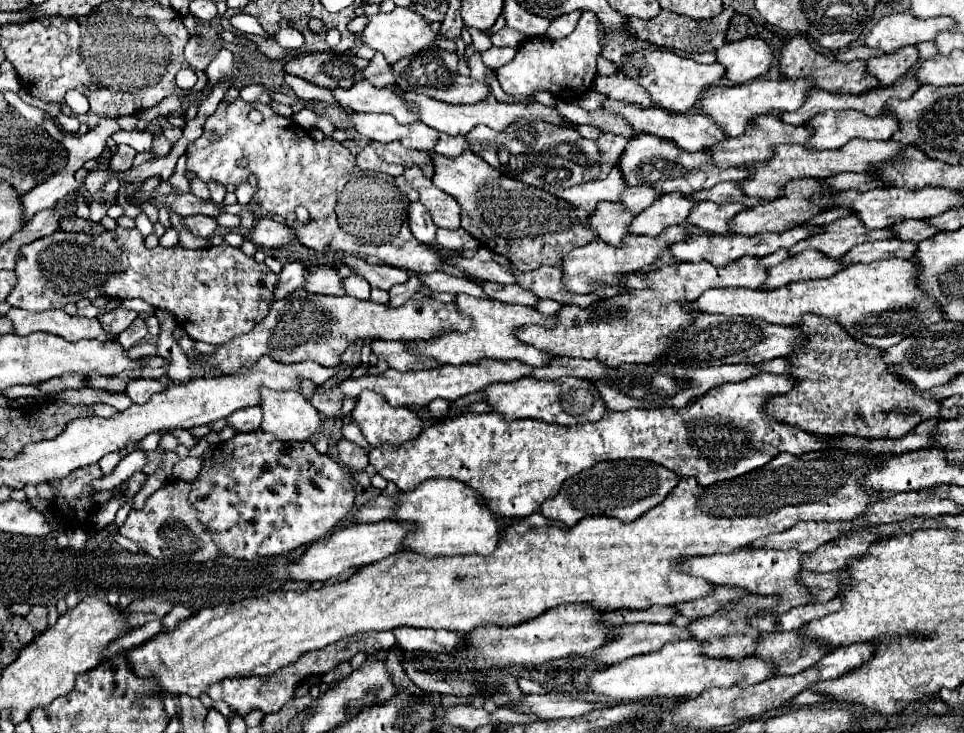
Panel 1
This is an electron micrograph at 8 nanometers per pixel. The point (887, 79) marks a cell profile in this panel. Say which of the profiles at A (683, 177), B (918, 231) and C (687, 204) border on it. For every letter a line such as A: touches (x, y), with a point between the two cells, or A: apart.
A: apart
B: apart
C: apart

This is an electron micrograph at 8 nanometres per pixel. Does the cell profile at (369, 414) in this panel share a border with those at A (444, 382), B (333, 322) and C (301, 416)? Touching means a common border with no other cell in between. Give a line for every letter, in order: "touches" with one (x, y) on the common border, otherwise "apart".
A: touches (385, 398)
B: apart
C: apart

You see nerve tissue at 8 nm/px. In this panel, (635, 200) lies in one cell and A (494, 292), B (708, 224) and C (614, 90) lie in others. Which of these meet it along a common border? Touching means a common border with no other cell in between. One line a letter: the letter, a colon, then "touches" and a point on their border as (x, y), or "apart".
A: apart
B: apart
C: apart

